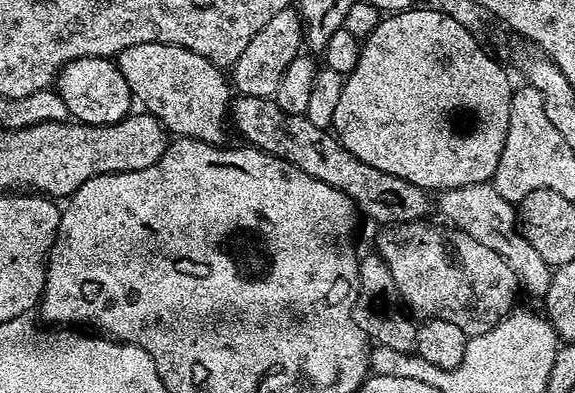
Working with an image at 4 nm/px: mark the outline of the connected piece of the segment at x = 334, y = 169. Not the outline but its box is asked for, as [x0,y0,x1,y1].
[231,95,431,226]

